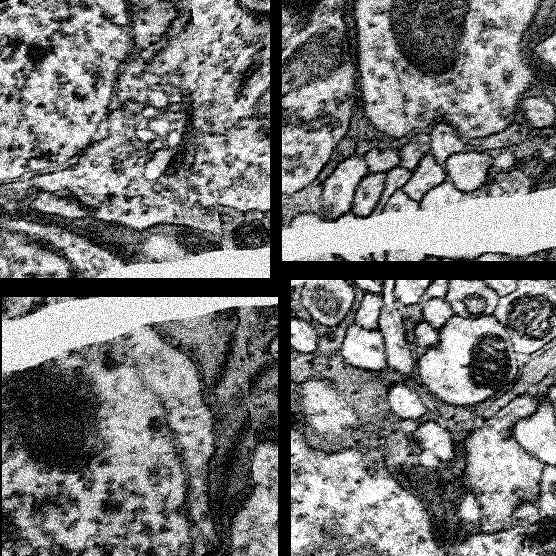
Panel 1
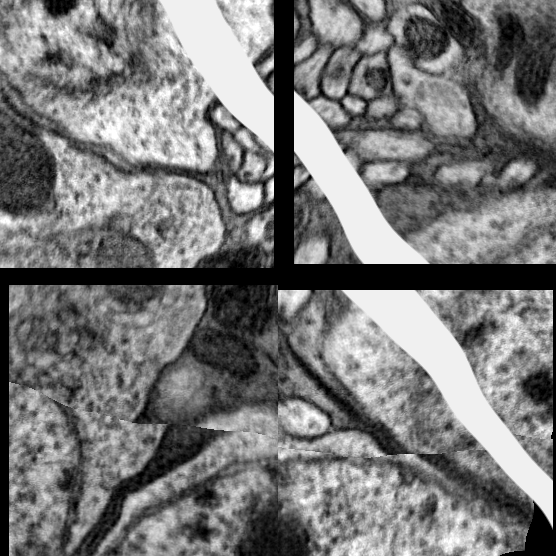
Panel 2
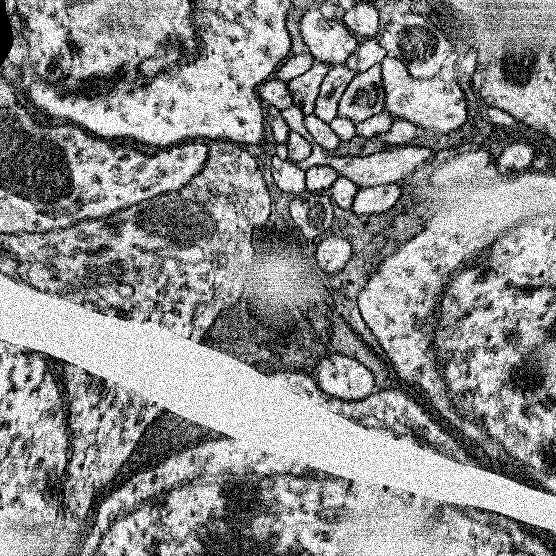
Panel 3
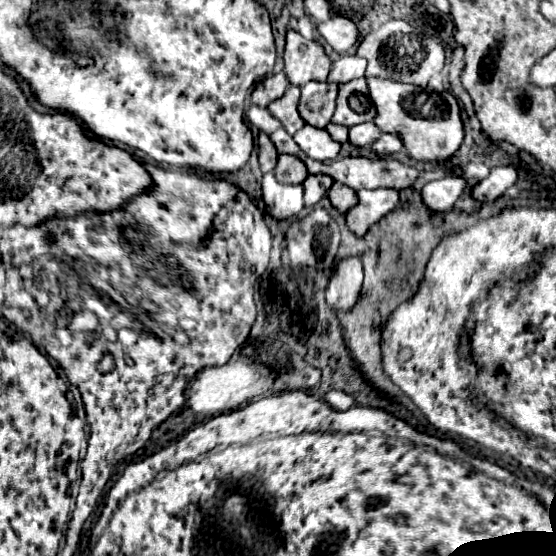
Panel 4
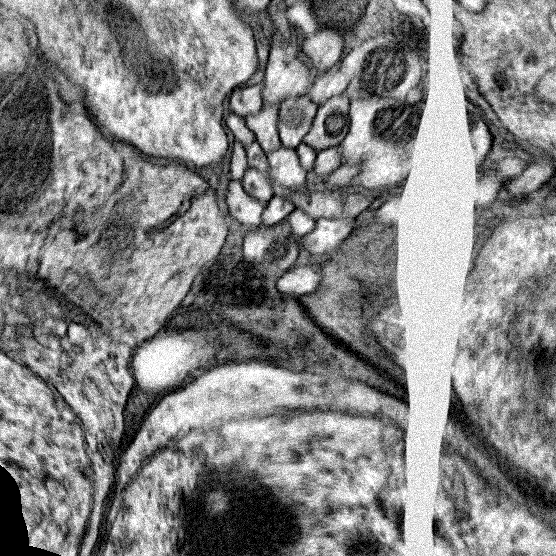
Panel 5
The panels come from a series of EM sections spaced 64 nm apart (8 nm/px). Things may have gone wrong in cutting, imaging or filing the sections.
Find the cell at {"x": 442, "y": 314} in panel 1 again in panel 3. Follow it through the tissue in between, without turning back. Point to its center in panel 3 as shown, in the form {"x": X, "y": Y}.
{"x": 376, "y": 127}

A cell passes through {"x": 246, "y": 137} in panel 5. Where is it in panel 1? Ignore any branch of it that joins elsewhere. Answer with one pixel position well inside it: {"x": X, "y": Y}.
{"x": 411, "y": 154}

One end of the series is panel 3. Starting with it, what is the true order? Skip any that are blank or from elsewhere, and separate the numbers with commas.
3, 2, 4, 5, 1

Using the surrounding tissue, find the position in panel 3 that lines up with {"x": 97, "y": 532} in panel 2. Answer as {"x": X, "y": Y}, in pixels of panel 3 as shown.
{"x": 80, "y": 539}

